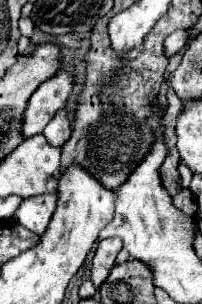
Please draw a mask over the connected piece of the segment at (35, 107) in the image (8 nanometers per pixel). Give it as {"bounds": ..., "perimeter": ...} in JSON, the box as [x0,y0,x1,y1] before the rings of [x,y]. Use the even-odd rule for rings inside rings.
{"bounds":[23,70,75,138],"perimeter":[[[59,70],[51,80],[45,80],[37,90],[35,94],[29,98],[29,106],[27,106],[27,112],[25,112],[25,118],[23,118],[23,136],[29,138],[29,136],[35,136],[35,134],[41,134],[43,128],[51,122],[51,118],[59,112],[59,110],[65,110],[67,104],[69,104],[69,96],[73,92],[73,86],[75,86],[75,78],[71,72],[67,70]]]}

